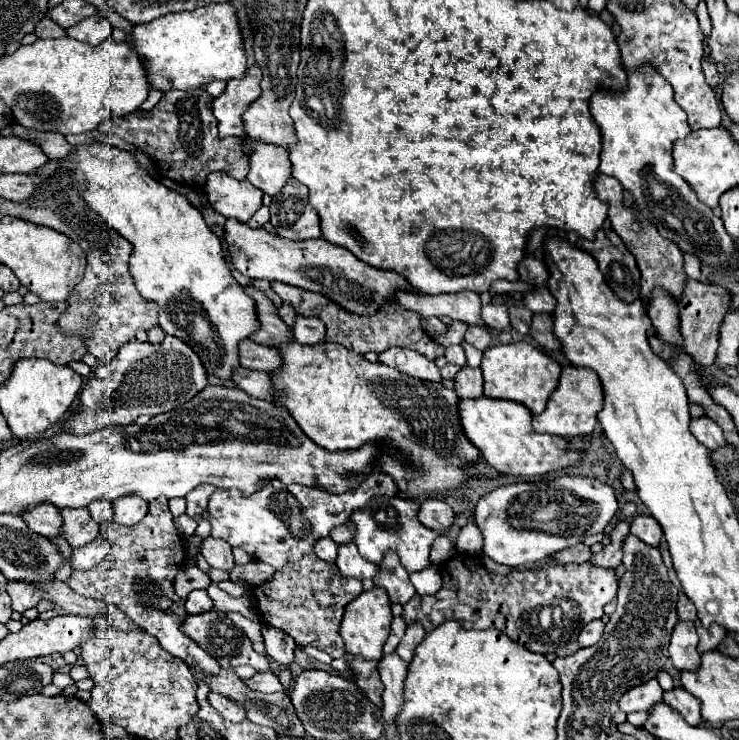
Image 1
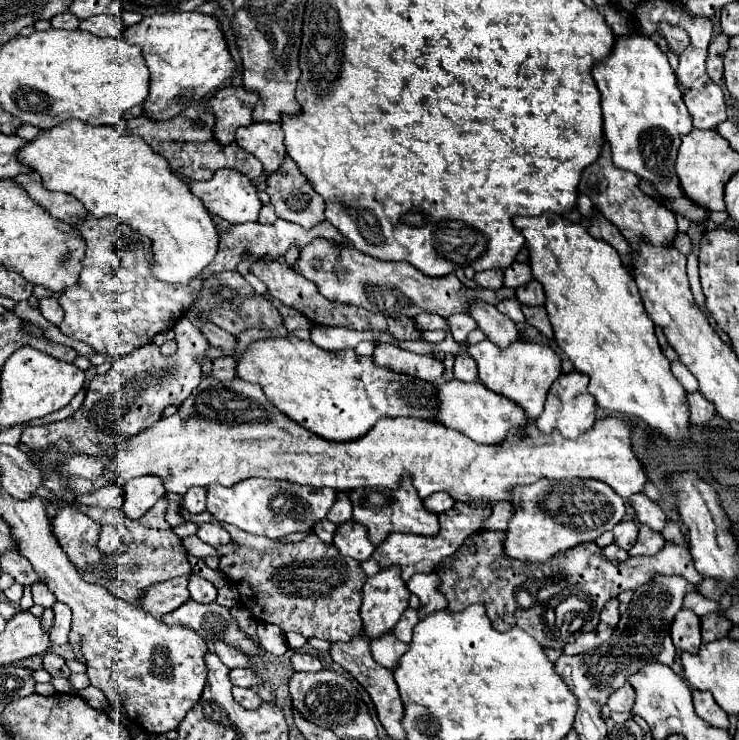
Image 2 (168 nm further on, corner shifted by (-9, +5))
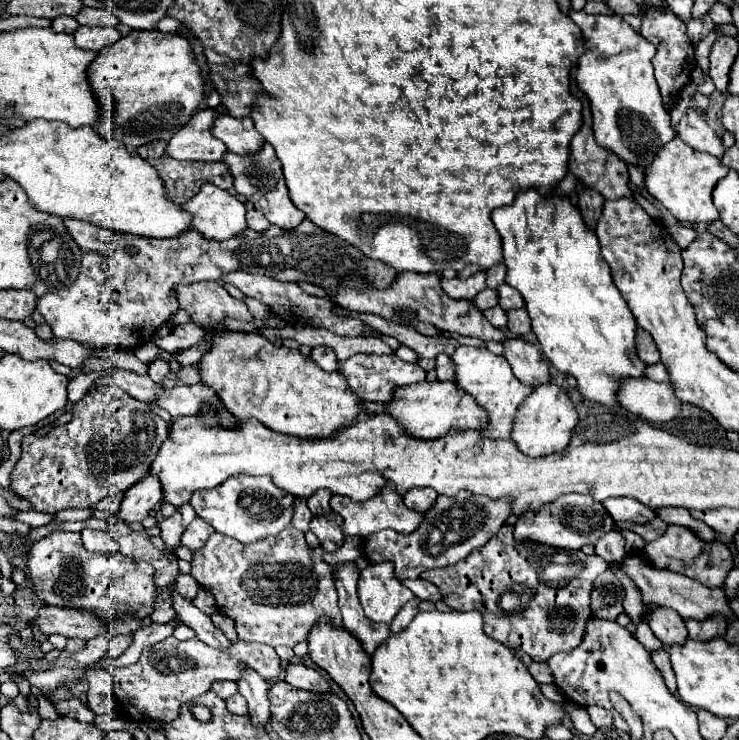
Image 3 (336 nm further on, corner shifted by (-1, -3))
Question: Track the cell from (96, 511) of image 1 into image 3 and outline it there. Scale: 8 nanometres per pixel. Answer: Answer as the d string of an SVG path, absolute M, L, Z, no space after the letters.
M109 495L109 497L101 499L97 507L99 507L101 511L107 511L109 515L117 515L117 513L119 513L119 505L121 505L121 497L123 497L123 495Z

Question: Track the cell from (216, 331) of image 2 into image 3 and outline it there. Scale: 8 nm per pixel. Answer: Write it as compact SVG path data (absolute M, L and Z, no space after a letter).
M187 323L187 325L179 325L177 331L173 331L171 335L157 339L157 345L171 353L175 349L193 347L193 345L197 345L201 341L205 341L205 329L197 327L195 323Z

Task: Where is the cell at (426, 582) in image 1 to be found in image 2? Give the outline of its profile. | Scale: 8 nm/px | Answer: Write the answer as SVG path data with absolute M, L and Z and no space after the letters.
M417 573L409 579L409 583L407 583L409 591L421 599L421 607L419 607L421 619L437 609L447 607L447 599L439 591L439 585L441 585L441 579L437 573Z

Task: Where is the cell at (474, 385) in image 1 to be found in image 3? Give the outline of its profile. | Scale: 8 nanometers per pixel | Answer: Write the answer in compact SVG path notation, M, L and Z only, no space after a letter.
M445 353L437 355L435 363L437 363L435 371L437 371L437 377L441 381L453 381L455 379L455 363L453 363L453 359L449 355L445 355Z

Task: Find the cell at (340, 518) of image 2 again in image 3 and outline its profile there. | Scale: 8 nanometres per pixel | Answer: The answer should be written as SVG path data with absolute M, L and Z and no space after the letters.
M317 491L317 495L313 495L309 501L307 501L307 507L311 509L311 513L313 515L329 515L329 513L333 513L333 509L331 509L331 505L329 505L329 499L331 499L331 495L329 495L329 491Z

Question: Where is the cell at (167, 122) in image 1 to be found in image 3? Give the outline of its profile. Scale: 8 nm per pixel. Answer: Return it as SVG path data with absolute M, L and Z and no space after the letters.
M157 141L157 143L149 143L145 147L139 147L139 155L151 163L159 175L163 177L165 181L165 187L167 187L167 195L169 199L173 199L175 203L179 205L185 205L199 189L203 183L215 183L217 187L221 189L231 189L233 187L233 177L231 177L231 171L229 171L229 165L225 165L223 161L215 161L215 163L201 163L201 161L177 161L173 157L169 157L165 153L167 149L167 141Z

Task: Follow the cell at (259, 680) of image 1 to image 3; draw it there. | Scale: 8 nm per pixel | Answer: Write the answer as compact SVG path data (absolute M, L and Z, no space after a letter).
M217 681L217 683L213 683L211 689L213 689L221 699L229 699L231 695L237 693L237 685L235 685L233 681Z

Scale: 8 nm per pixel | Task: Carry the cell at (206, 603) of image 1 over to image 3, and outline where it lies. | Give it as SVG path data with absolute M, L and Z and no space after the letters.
M183 573L177 577L175 587L177 587L179 595L183 595L183 597L185 597L185 599L189 599L189 601L193 601L193 599L195 599L195 595L197 595L197 591L199 591L197 581L195 581L191 575L183 575Z

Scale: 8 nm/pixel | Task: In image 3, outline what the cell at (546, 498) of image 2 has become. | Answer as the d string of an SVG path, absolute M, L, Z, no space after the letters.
M569 493L547 503L535 515L525 515L525 519L519 519L513 527L513 535L521 543L535 541L565 551L579 551L587 543L597 543L611 529L613 519L609 511L603 507L603 503L595 503L593 499L589 499L589 495Z

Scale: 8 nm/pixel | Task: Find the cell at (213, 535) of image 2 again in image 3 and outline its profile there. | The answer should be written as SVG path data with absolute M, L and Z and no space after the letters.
M195 517L193 523L185 529L185 533L183 533L183 537L181 537L181 543L183 543L185 547L189 547L191 551L197 551L197 549L201 549L201 547L205 545L205 541L207 541L213 533L215 533L215 529L213 529L209 523L205 523L203 519Z

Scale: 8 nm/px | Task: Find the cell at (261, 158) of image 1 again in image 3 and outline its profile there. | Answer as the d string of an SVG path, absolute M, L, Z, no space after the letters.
M227 113L215 119L213 135L227 145L227 151L237 155L257 155L257 151L267 143L249 117L233 119Z

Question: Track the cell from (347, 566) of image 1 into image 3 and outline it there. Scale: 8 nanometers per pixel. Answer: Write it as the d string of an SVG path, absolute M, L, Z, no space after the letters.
M337 513L313 517L311 531L319 537L323 551L329 551L329 553L337 551L343 545L343 541L345 541L345 535L343 535L343 519Z

